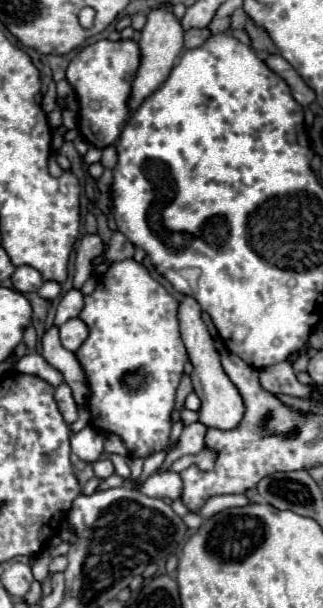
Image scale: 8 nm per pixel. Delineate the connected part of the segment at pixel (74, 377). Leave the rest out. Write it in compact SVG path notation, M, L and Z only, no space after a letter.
M51 327L45 335L43 335L43 357L45 361L55 367L65 383L71 387L73 391L73 399L77 405L83 405L87 401L87 395L89 395L89 389L87 389L87 383L85 383L85 373L81 371L81 365L75 357L75 353L67 351L61 341L59 341L59 331L57 327Z

